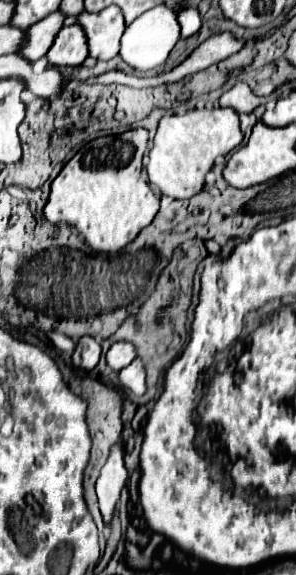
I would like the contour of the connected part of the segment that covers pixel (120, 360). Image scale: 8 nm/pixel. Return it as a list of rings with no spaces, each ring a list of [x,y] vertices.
[[[114,342],[106,352],[106,364],[116,372],[128,366],[134,358],[136,358],[136,350],[130,342]]]

